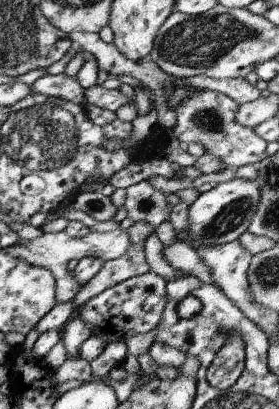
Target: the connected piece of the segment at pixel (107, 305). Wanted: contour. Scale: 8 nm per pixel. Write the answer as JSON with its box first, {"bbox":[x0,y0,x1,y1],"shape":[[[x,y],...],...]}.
{"bbox":[77,271,167,343],"shape":[[[148,271],[117,283],[91,297],[85,301],[77,315],[83,319],[87,327],[92,329],[92,334],[106,343],[124,342],[133,335],[150,331],[158,325],[167,298],[165,287],[164,278]]]}

